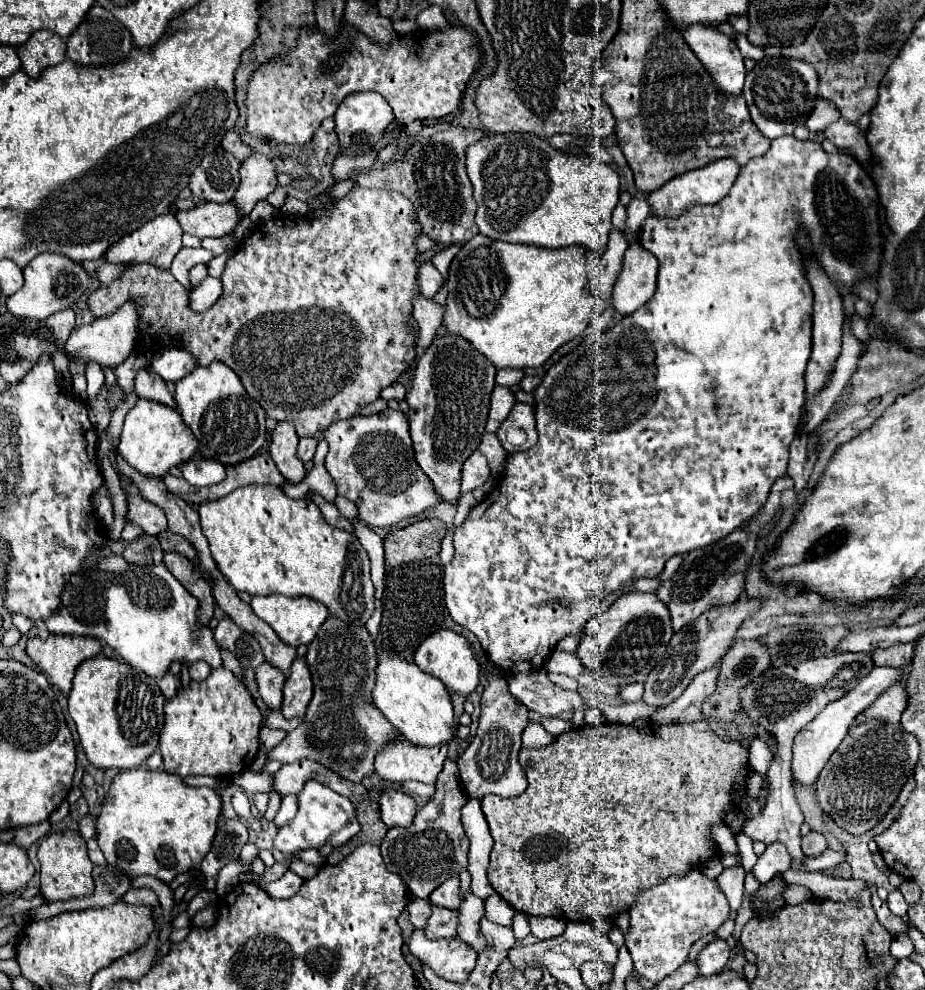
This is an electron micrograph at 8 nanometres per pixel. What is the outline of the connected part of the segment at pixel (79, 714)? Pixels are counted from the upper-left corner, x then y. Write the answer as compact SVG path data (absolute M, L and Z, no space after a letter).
M95 656L79 664L69 694L69 714L75 720L87 760L99 768L139 768L159 746L165 698L157 680L125 662Z

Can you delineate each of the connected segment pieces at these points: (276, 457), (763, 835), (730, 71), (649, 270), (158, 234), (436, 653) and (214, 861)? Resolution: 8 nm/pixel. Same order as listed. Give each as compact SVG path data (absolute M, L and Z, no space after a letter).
M279 422L271 434L269 454L271 454L273 462L277 464L279 472L283 474L283 478L291 484L299 484L307 476L305 464L297 456L297 446L299 446L299 436L297 436L293 424Z
M769 770L769 798L767 798L767 804L765 804L765 810L755 816L755 818L749 818L745 820L743 824L743 832L751 838L751 840L761 840L761 842L783 842L787 852L791 854L793 858L793 866L791 870L795 872L803 872L807 874L807 870L803 868L803 852L801 852L801 824L803 824L803 812L799 810L797 806L797 800L793 796L793 788L791 788L791 770Z
M691 26L685 32L685 42L701 60L723 96L733 98L741 94L747 70L743 66L743 56L731 38L711 28Z
M639 242L629 244L623 270L613 290L613 306L619 314L633 314L651 300L657 284L657 268L657 258L649 250L645 250Z
M163 214L157 216L157 220L149 220L147 224L143 224L139 230L123 236L117 244L113 244L113 248L109 248L109 252L105 252L105 262L107 264L137 264L137 262L149 262L161 268L169 268L175 254L181 250L181 226L177 224L173 214Z
M439 630L433 636L429 636L427 640L421 642L421 646L415 652L415 664L431 676L437 676L447 690L451 692L459 692L463 696L469 696L477 686L479 686L479 662L471 650L471 644L457 632L453 630Z
M241 820L219 822L213 846L201 864L201 872L207 878L205 890L215 890L219 870L239 856L241 848L247 844L247 838L249 838L249 828Z

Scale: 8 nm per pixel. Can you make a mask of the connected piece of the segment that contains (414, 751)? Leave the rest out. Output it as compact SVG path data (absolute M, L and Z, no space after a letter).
M407 740L389 744L375 760L377 774L389 782L417 780L423 784L435 784L447 760L447 744L435 748L415 746Z

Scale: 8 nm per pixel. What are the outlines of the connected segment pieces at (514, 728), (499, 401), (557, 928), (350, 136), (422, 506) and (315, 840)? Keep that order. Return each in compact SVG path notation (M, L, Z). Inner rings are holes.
M487 676L487 686L481 696L483 712L479 720L477 734L463 756L457 760L461 782L469 798L481 800L487 794L495 794L501 798L519 796L527 788L525 772L517 762L521 750L521 734L529 720L529 708L521 704L507 688L503 676Z
M495 386L493 394L491 394L491 410L489 410L489 418L487 418L487 432L497 432L497 428L503 424L503 420L513 410L515 402L517 402L515 394L509 388Z
M527 916L529 924L531 924L531 934L539 940L547 940L553 936L561 936L567 928L567 922L561 918L535 918L535 916Z
M357 92L347 96L337 112L335 112L335 134L339 138L341 150L353 150L357 146L361 148L373 148L385 134L385 128L393 122L393 112L383 96L377 92Z
M383 410L373 416L353 416L333 422L325 432L329 454L325 468L335 480L337 494L355 502L359 518L369 526L391 528L407 516L417 516L441 502L433 482L417 466L407 416L397 410Z
M309 780L305 788L297 794L297 798L299 798L297 816L287 826L281 826L275 836L275 848L281 850L283 854L293 854L295 850L305 850L305 848L321 848L325 844L341 846L359 832L355 806L351 804L349 798L337 794L329 786L317 780Z

